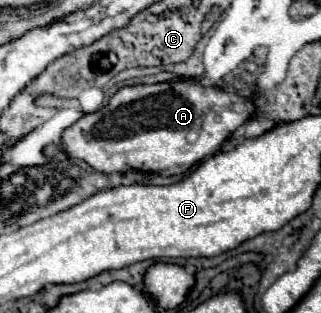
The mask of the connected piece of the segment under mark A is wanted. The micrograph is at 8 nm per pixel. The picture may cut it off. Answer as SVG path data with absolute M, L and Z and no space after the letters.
M160 82L160 84L140 84L140 86L124 86L120 88L110 102L98 112L84 114L78 122L66 128L60 136L60 142L44 146L42 154L50 160L60 150L68 154L72 160L84 160L90 168L102 174L126 174L130 170L154 172L160 176L186 174L194 164L218 152L218 148L226 142L228 134L234 132L240 124L244 124L254 112L250 98L242 98L236 92L224 92L216 86L204 88L194 82Z

